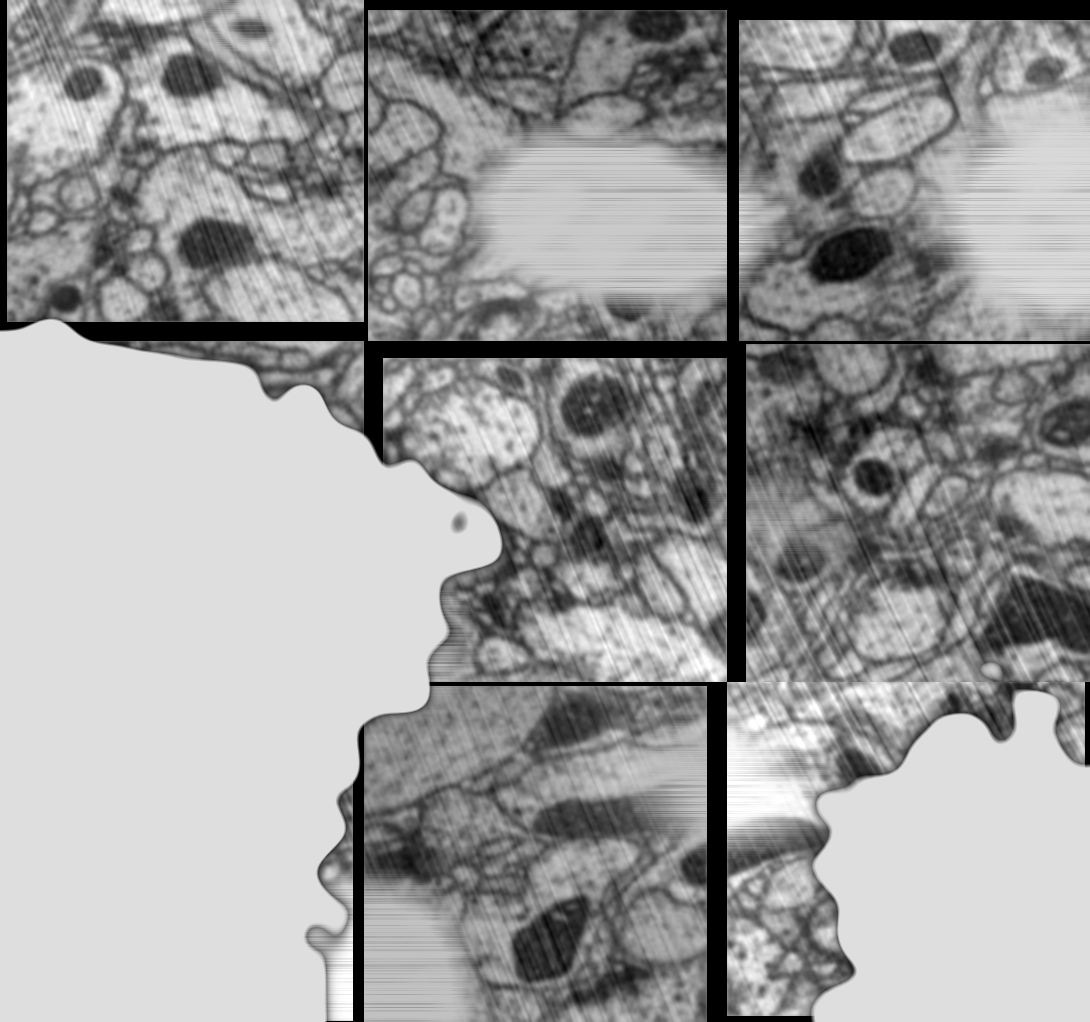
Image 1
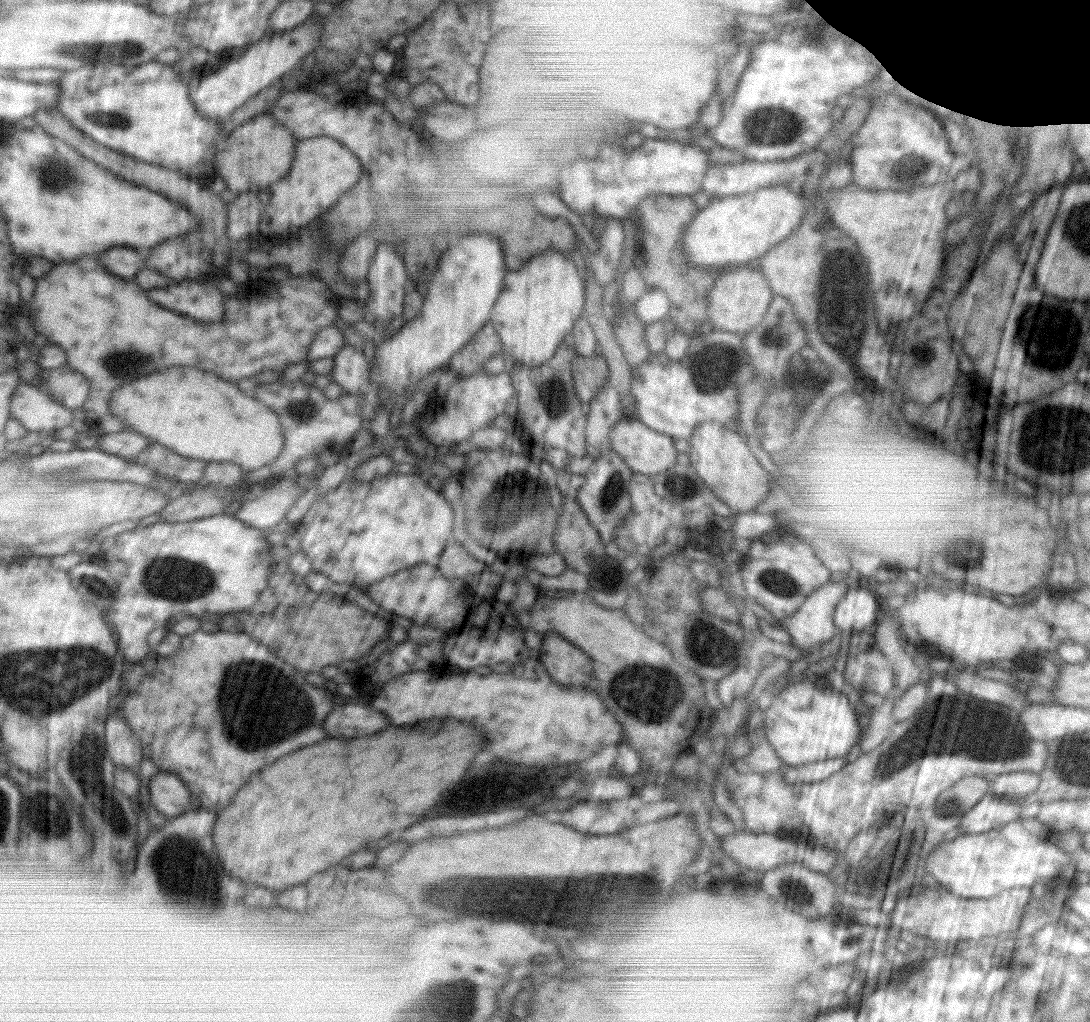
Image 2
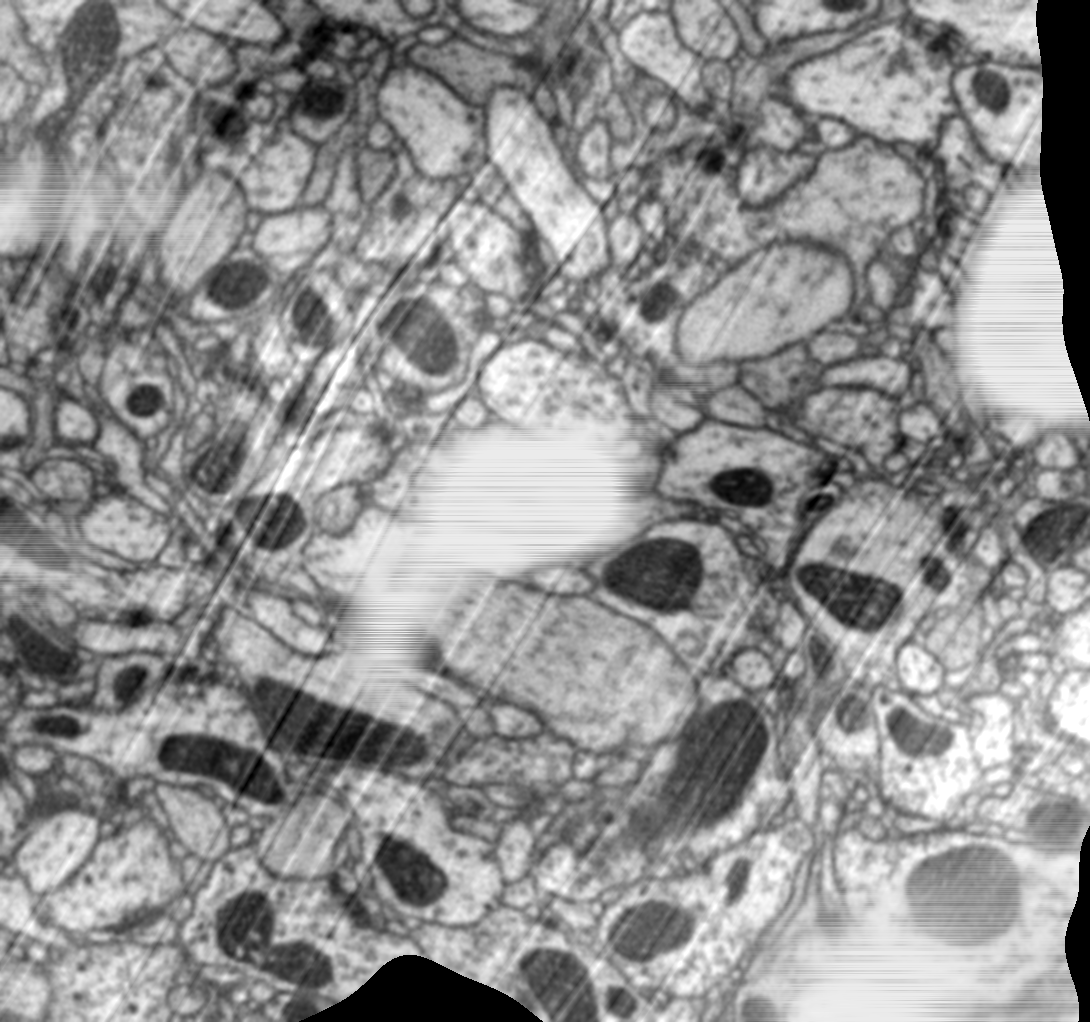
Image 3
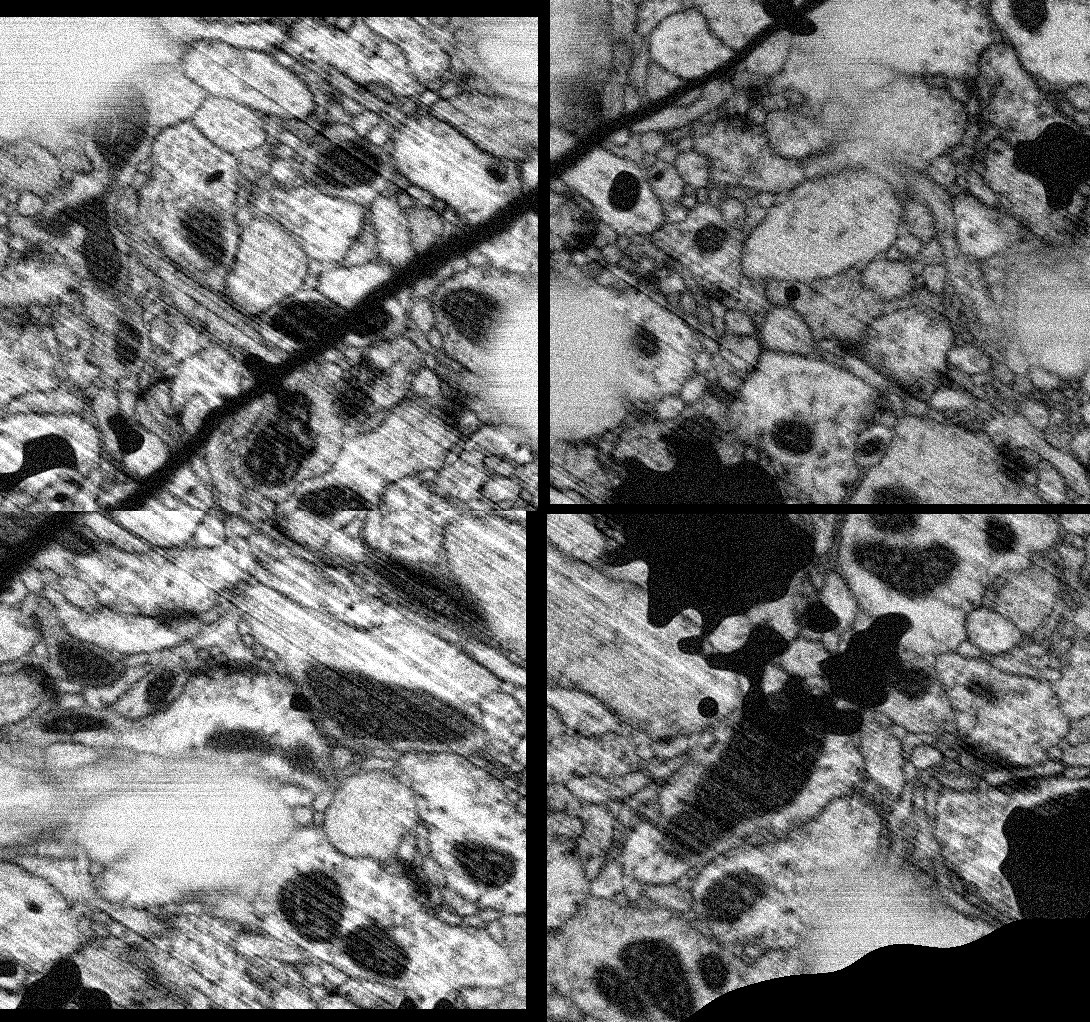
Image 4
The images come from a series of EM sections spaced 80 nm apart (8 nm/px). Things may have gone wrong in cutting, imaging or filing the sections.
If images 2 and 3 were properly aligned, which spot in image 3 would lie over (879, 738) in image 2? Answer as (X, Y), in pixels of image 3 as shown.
(52, 528)

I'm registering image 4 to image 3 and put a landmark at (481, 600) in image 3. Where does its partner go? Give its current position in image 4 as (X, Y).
(552, 583)

